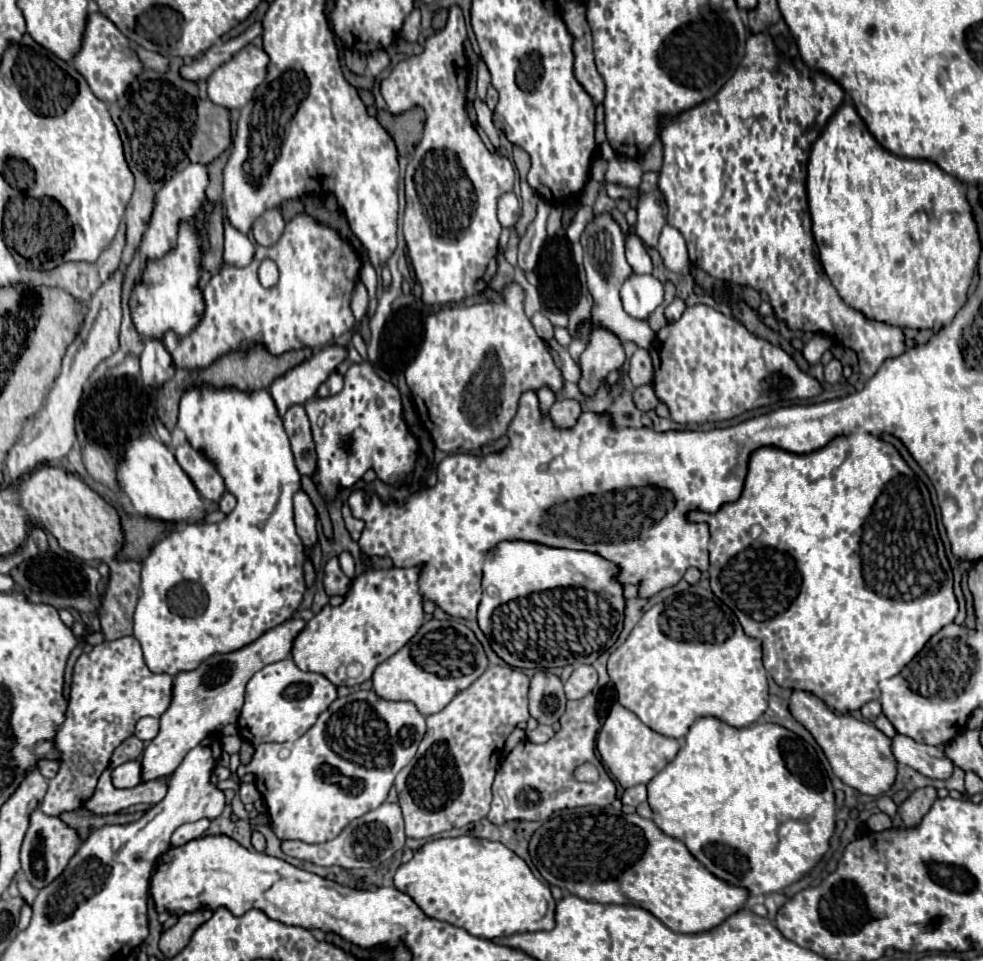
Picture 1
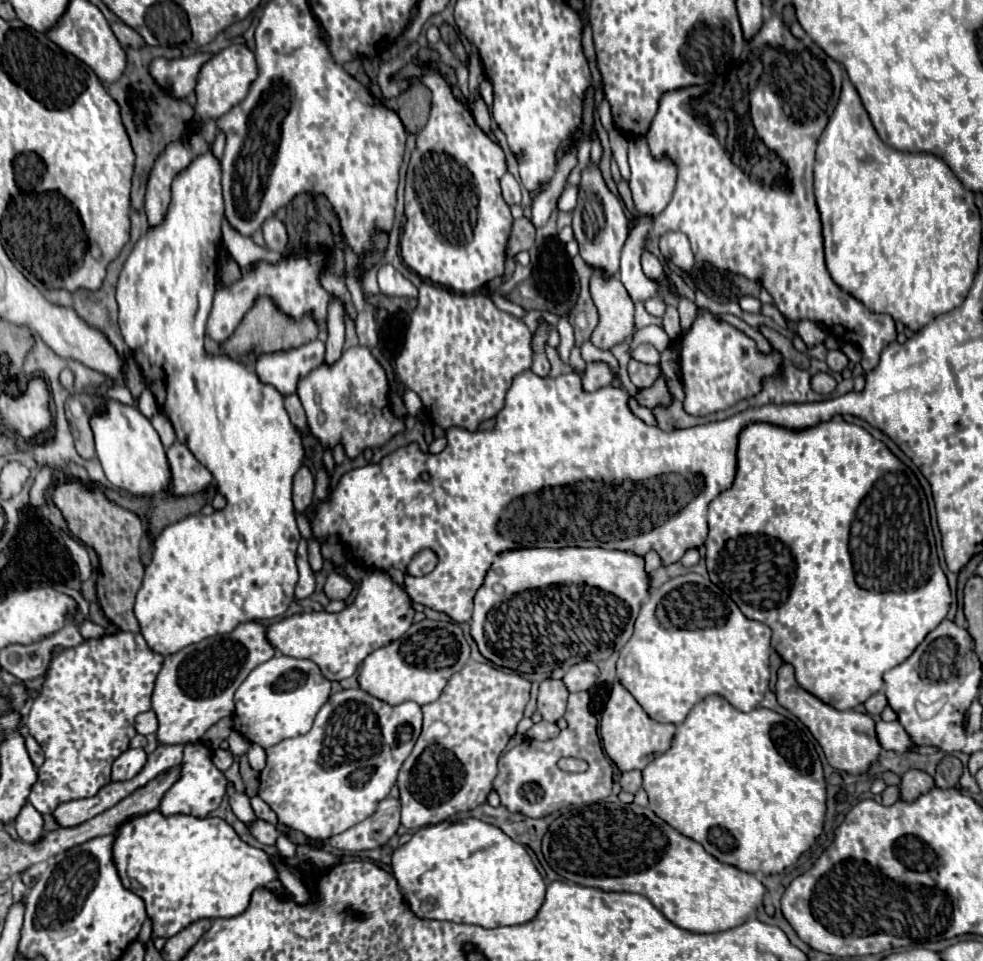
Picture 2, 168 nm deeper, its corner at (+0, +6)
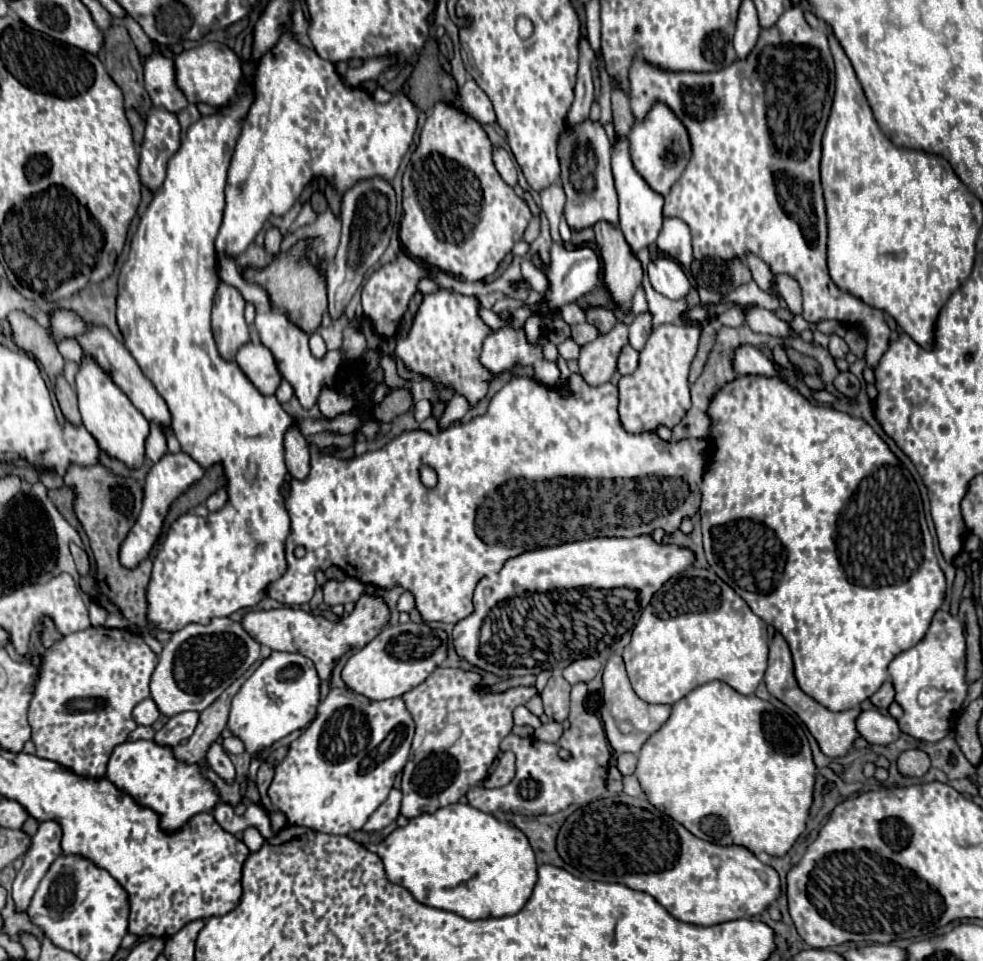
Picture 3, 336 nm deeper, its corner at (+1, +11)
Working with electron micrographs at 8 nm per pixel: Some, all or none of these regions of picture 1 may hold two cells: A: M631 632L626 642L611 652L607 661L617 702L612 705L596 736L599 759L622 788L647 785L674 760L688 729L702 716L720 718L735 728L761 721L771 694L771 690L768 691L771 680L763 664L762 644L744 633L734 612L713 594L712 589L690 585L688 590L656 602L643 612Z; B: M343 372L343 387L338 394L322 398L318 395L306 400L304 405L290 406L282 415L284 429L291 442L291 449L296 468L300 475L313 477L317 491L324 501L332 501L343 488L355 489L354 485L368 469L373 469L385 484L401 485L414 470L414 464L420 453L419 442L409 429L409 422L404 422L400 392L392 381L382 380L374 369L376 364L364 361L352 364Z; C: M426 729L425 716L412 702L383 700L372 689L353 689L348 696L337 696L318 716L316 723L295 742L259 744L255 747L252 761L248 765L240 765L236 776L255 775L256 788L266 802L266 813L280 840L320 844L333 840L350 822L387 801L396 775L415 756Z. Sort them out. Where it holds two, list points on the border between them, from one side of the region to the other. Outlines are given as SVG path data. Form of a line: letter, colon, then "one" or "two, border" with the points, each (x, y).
A: two, border (616, 702), (633, 711), (651, 729), (663, 735), (675, 737), (681, 742)
B: two, border (304, 405), (316, 452), (316, 469), (313, 476)
C: one

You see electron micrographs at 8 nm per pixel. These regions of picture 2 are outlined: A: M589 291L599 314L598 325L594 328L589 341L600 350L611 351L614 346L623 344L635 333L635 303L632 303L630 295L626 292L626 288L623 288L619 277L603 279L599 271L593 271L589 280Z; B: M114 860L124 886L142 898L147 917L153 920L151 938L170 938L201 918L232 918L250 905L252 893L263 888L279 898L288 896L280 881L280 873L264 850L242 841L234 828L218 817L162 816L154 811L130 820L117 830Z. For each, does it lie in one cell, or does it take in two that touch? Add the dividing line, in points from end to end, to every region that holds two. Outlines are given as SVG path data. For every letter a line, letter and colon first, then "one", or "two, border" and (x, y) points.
A: one
B: one

